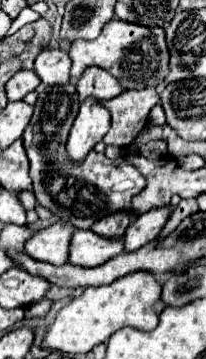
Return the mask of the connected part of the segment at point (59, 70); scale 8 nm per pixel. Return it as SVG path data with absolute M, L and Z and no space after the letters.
M44 49L36 61L34 69L38 77L48 85L64 85L70 81L70 57L60 49Z

